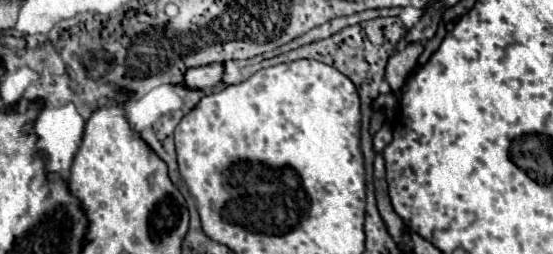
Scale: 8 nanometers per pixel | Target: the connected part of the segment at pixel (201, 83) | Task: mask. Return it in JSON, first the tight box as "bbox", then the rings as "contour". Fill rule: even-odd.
{"bbox":[183,63,223,89],"contour":[[[209,63],[203,67],[189,67],[185,71],[183,83],[189,89],[211,89],[215,85],[221,83],[221,73],[223,73],[223,65],[221,63]]]}

